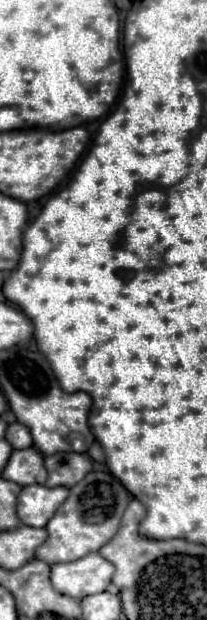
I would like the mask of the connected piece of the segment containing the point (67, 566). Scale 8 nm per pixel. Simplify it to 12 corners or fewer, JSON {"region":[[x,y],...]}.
{"region":[[100,553],[52,567],[58,593],[106,591],[114,565]]}

